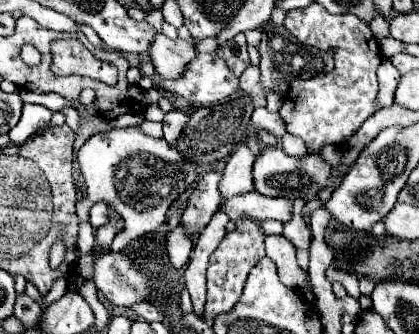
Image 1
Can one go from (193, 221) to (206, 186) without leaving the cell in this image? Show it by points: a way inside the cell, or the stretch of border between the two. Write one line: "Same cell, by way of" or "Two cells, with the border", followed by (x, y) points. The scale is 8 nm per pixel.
Same cell, by way of (198, 213)

